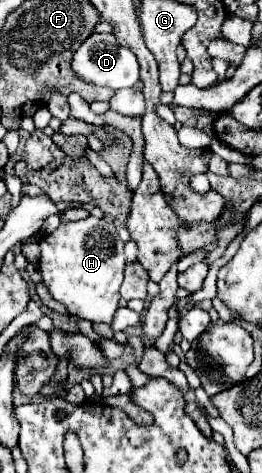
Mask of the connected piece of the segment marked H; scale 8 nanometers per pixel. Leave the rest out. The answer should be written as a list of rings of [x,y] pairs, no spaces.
[[[97,217],[61,223],[53,233],[45,235],[39,245],[39,271],[49,293],[69,309],[71,317],[111,325],[119,309],[119,287],[125,271],[125,243],[119,239],[115,225],[109,219]]]

